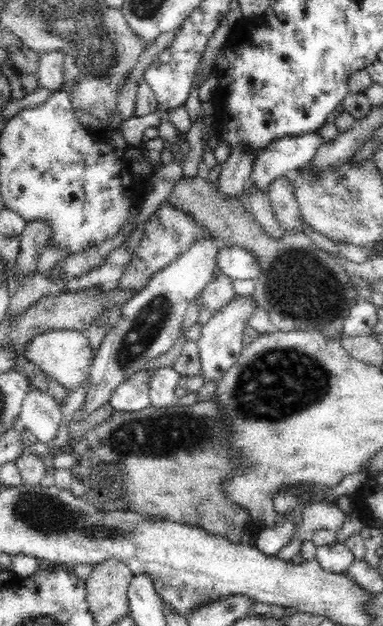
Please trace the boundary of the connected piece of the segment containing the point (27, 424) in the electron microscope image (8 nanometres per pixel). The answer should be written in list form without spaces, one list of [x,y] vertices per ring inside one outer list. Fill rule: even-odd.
[[[30,385],[29,394],[18,415],[19,424],[39,442],[51,444],[57,436],[62,435],[65,427],[61,407],[53,397]]]

